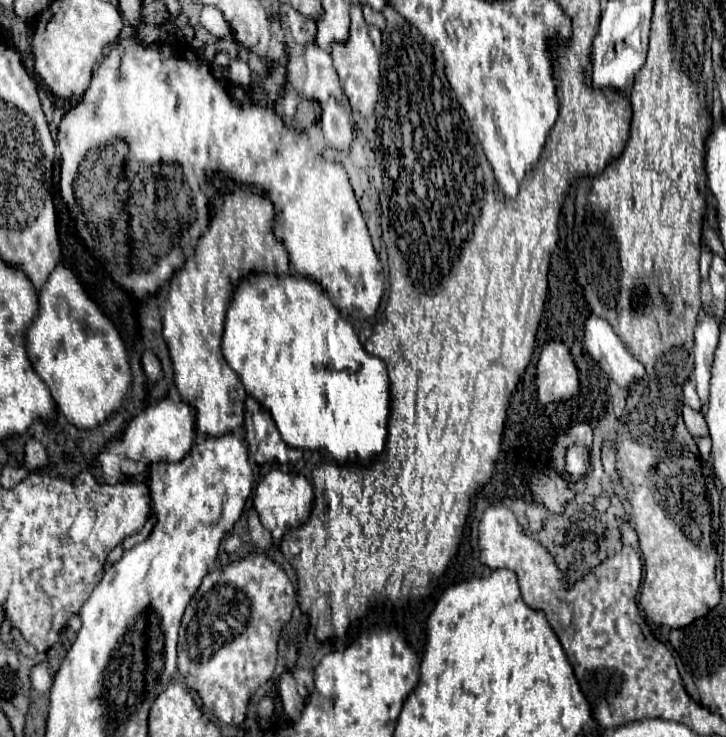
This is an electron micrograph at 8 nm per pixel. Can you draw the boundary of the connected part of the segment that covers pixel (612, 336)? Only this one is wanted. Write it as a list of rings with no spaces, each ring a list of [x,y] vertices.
[[[588,316],[584,324],[584,348],[624,390],[644,376],[644,366],[628,352],[628,348],[624,348],[612,326],[598,316]]]

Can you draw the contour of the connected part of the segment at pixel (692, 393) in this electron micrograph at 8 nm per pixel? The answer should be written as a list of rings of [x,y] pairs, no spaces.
[[[692,380],[684,386],[684,402],[696,412],[700,412],[700,408],[702,408],[702,402],[700,402],[700,398],[696,394],[696,388],[692,388]]]

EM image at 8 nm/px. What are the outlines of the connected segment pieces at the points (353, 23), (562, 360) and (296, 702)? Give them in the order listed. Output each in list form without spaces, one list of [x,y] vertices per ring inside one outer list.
[[[360,4],[350,6],[350,34],[346,42],[332,44],[332,60],[334,60],[334,68],[340,76],[340,82],[344,86],[344,92],[348,96],[352,110],[358,110],[366,118],[372,116],[378,94],[380,94],[380,55],[368,36],[368,26],[364,22]]]
[[[548,342],[536,368],[536,392],[542,406],[570,400],[580,392],[580,378],[570,348],[564,342]]]
[[[284,672],[280,676],[280,686],[278,686],[278,694],[280,694],[280,700],[282,700],[282,706],[286,708],[288,716],[290,712],[294,712],[294,708],[304,708],[304,698],[298,694],[296,690],[296,682],[292,678],[290,672]]]

